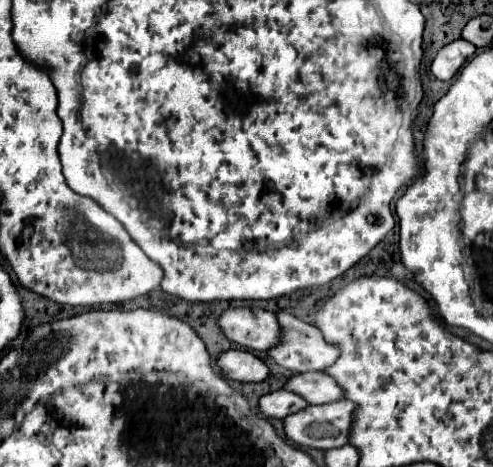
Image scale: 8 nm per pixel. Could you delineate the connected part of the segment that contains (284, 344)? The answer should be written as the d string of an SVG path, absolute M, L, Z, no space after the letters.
M277 311L275 313L277 317L277 323L281 327L281 337L279 337L279 345L273 345L271 349L267 349L267 357L293 371L293 373L303 373L303 371L323 371L327 365L333 365L335 363L335 357L339 353L335 353L335 349L331 349L327 345L327 341L323 341L323 335L311 325L311 323L305 323L293 315L289 315L287 311Z

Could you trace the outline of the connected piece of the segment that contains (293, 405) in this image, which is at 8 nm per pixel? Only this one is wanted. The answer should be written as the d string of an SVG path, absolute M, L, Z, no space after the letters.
M285 389L267 393L259 399L259 413L269 419L273 419L273 417L285 419L287 415L291 415L299 409L305 409L305 407L307 407L307 403L299 395L285 391Z

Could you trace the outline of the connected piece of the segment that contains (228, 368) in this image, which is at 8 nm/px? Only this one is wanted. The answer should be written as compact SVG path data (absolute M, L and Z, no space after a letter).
M239 349L221 351L217 357L217 367L225 377L239 383L257 383L269 377L269 369L261 359Z

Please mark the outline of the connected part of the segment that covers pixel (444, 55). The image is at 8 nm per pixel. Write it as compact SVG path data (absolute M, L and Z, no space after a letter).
M455 39L453 43L445 45L445 47L437 53L437 57L433 59L433 65L431 65L433 75L435 75L437 79L441 79L441 81L449 81L449 79L461 69L461 65L463 65L469 57L473 57L475 51L477 51L475 45L471 45L469 41L465 41L465 39Z

